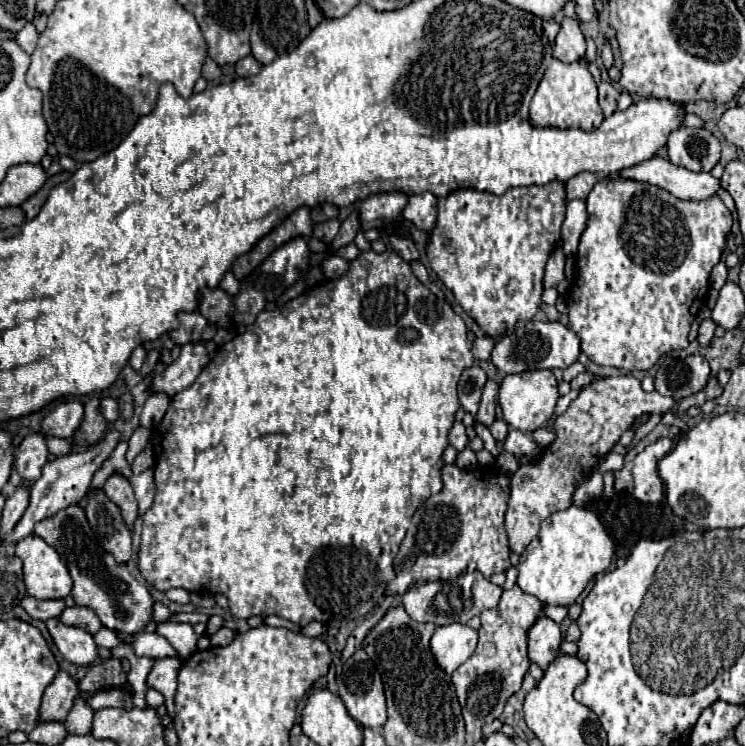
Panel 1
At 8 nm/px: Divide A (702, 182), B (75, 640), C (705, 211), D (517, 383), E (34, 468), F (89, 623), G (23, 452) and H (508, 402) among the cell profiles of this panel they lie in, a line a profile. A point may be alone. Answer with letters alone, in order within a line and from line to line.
A
B
C
D H
E G
F

